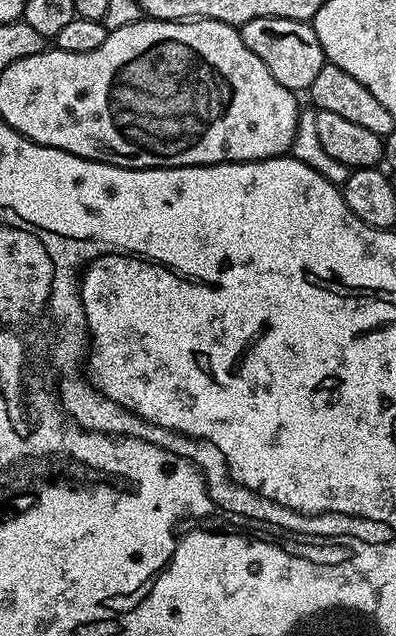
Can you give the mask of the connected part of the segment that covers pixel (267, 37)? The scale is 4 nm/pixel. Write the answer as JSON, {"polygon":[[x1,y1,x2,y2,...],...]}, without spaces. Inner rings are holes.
{"polygon":[[263,16,239,25,239,30,242,42,246,42,246,46,254,50,254,54,258,54,258,58,262,58,266,70,270,70,270,74,274,74,274,78,278,78,282,86,292,89,297,94,308,89,310,82,314,82,318,70,322,70,326,63,324,51,318,42,318,34,313,30,311,23,277,16]]}

